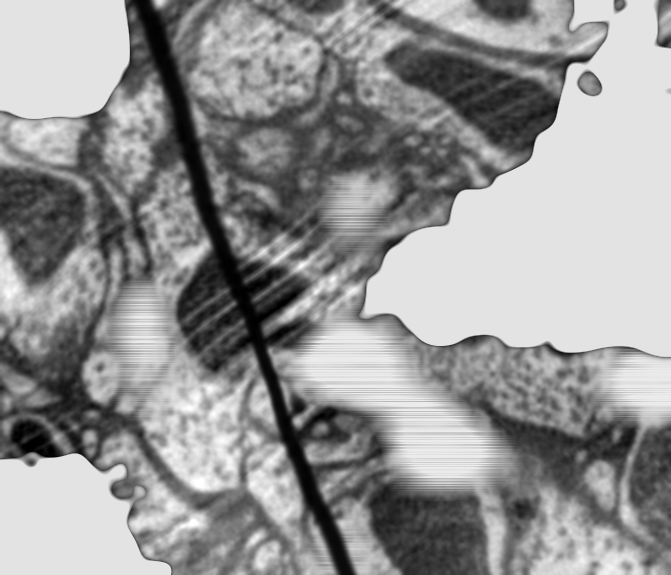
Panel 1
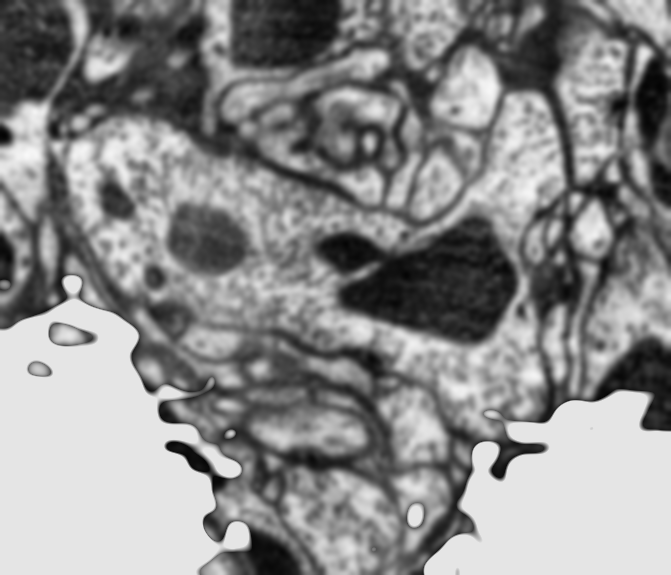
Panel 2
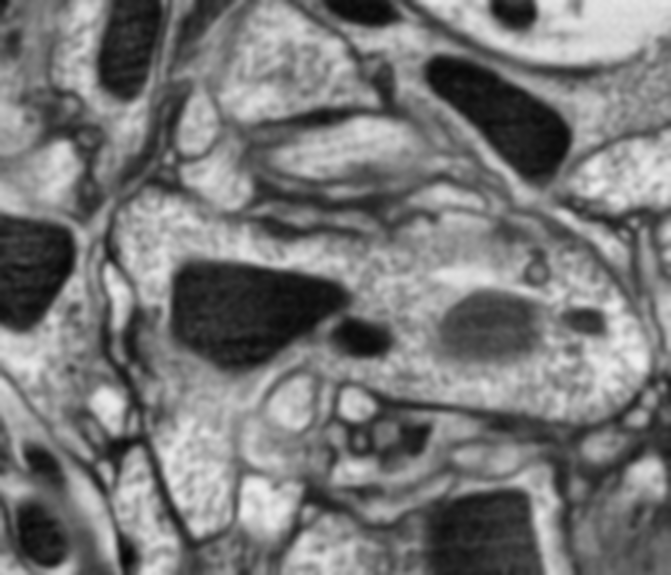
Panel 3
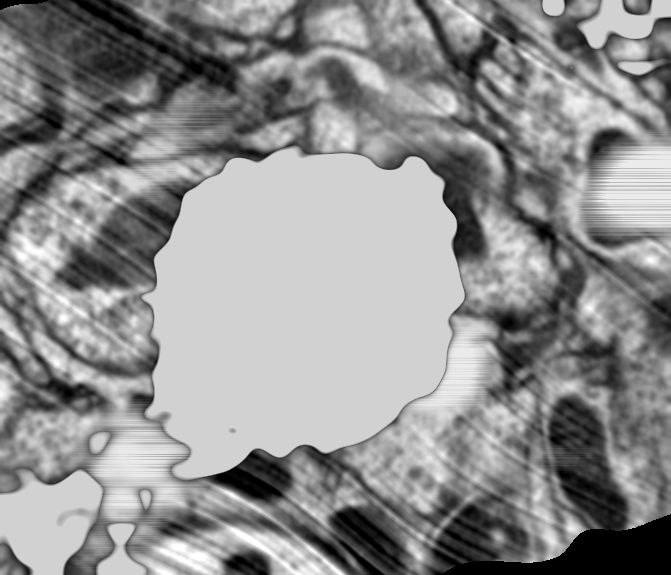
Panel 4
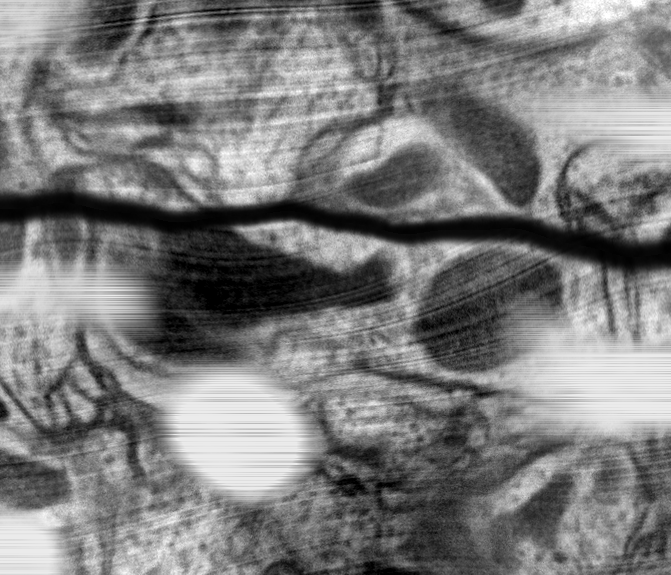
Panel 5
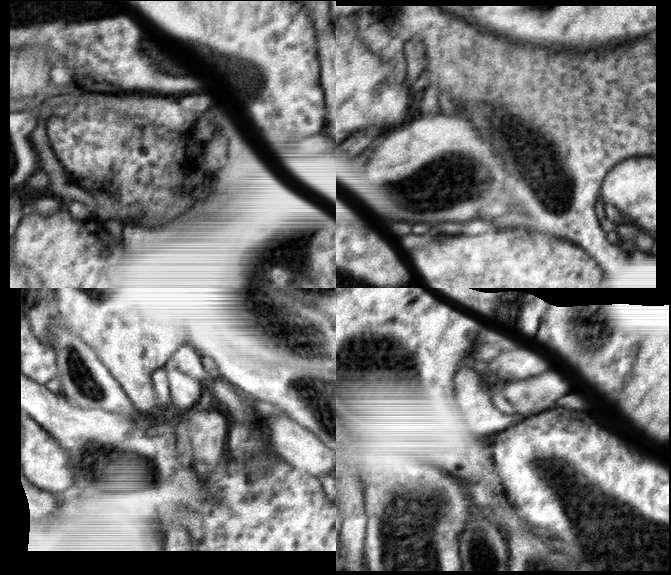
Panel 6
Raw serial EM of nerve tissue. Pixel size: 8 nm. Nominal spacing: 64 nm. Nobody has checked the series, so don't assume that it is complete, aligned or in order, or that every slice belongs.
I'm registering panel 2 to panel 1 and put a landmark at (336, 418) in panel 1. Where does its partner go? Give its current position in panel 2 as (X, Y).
(355, 153)

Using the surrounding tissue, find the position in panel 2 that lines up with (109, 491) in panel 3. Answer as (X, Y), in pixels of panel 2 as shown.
(616, 159)

